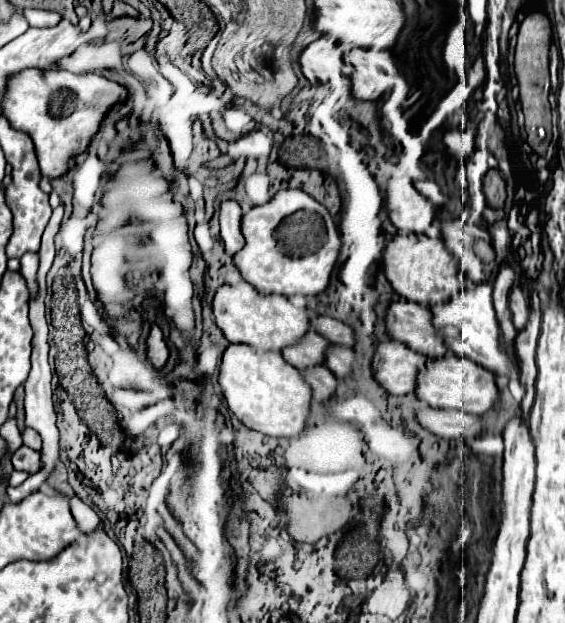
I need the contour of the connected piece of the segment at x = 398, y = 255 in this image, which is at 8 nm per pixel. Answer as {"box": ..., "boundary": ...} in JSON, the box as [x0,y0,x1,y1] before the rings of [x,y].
{"box":[384,235,462,305],"boundary":[[[398,235],[388,243],[384,251],[384,269],[386,277],[392,283],[394,291],[408,301],[420,305],[436,305],[450,301],[454,289],[462,289],[462,271],[458,259],[446,249],[442,239],[430,239],[426,235]]]}

